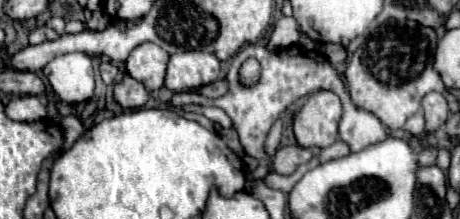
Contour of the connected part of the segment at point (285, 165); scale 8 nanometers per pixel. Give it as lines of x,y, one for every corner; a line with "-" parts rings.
282,146
272,156
272,166
278,174
292,174
296,166
308,162
314,156
312,150
306,150
302,146

